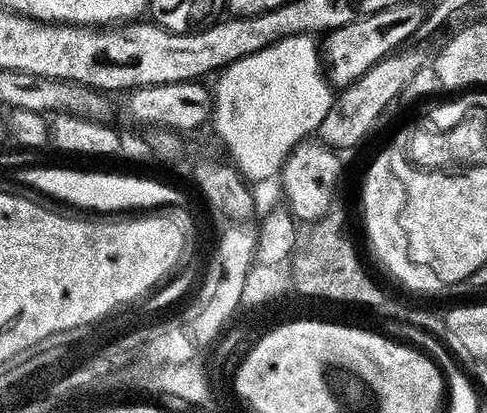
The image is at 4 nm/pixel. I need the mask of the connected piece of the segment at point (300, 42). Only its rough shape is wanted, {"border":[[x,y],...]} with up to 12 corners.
{"border":[[312,36],[216,78],[212,128],[250,183],[320,130],[335,89]]}

